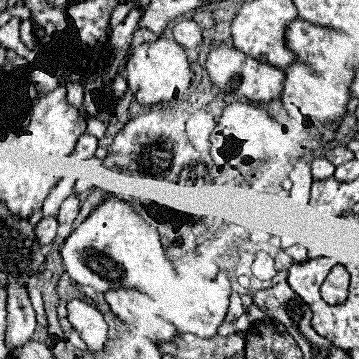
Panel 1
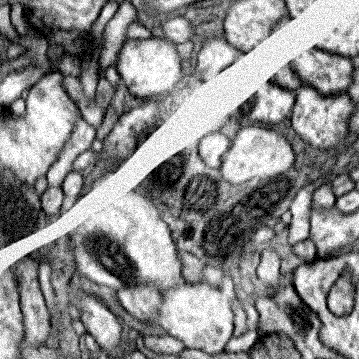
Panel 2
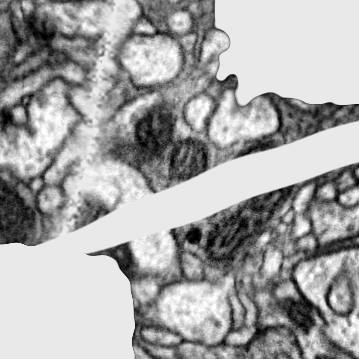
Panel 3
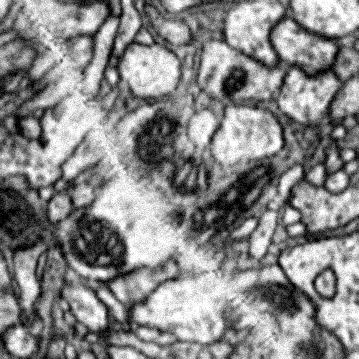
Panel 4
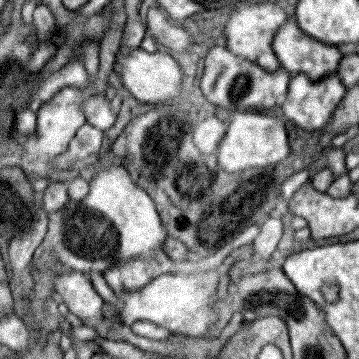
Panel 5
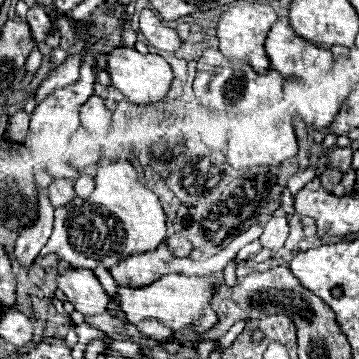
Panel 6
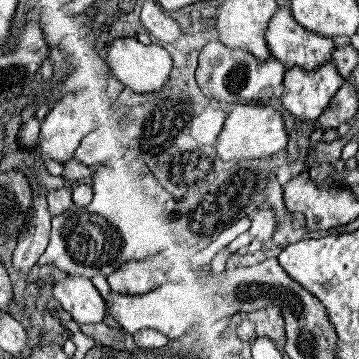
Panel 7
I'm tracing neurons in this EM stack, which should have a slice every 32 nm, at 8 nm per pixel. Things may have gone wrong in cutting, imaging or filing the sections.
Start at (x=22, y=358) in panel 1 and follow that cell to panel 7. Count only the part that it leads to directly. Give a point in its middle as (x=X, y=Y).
(x=7, y=334)

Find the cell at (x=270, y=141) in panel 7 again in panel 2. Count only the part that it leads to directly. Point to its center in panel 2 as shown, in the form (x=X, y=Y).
(x=258, y=153)

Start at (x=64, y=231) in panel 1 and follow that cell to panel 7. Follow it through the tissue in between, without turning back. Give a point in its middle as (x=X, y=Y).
(x=83, y=192)

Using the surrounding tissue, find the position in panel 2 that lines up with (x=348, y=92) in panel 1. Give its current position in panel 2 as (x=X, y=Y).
(x=350, y=124)

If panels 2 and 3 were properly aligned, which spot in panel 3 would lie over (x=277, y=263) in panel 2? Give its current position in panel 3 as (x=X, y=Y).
(x=279, y=261)

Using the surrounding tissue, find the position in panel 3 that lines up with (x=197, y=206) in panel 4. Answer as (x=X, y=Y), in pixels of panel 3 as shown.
(x=213, y=223)

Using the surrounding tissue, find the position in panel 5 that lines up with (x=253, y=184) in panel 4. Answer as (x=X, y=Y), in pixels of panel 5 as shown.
(x=257, y=191)

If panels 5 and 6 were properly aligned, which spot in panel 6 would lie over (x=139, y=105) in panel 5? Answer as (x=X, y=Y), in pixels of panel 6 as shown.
(x=133, y=107)

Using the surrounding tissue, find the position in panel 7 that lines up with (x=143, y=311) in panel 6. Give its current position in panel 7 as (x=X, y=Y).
(x=140, y=320)

